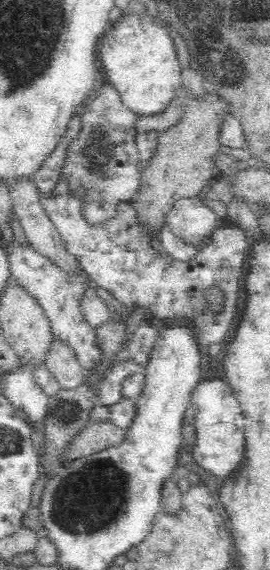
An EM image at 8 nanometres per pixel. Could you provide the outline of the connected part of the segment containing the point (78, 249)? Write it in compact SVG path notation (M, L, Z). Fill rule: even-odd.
M73 114L69 127L63 135L56 151L48 158L46 165L33 177L38 202L42 211L61 238L62 245L69 256L77 258L78 264L84 269L87 277L97 287L105 289L111 297L117 299L126 310L132 313L145 313L151 319L152 327L175 329L184 327L190 331L198 356L203 365L205 379L219 378L219 369L209 355L209 347L215 343L224 343L227 331L233 329L235 317L239 313L239 295L243 291L243 275L247 271L247 259L251 256L246 234L236 227L219 228L211 232L209 245L199 247L198 252L187 261L177 260L167 252L161 252L151 245L149 224L141 218L133 206L133 200L119 198L112 201L110 214L96 222L91 222L83 215L83 209L89 205L89 196L79 194L77 188L55 193L55 185L62 179L66 169L71 145L81 137L83 122L81 117ZM211 285L219 287L226 297L225 309L220 314L208 311L204 299L205 289Z

